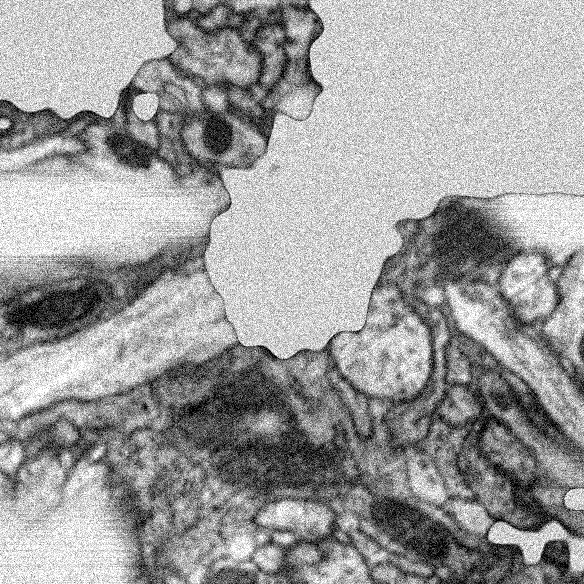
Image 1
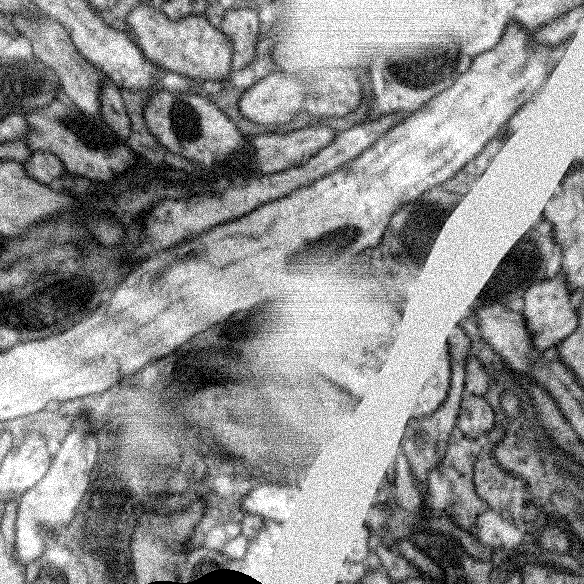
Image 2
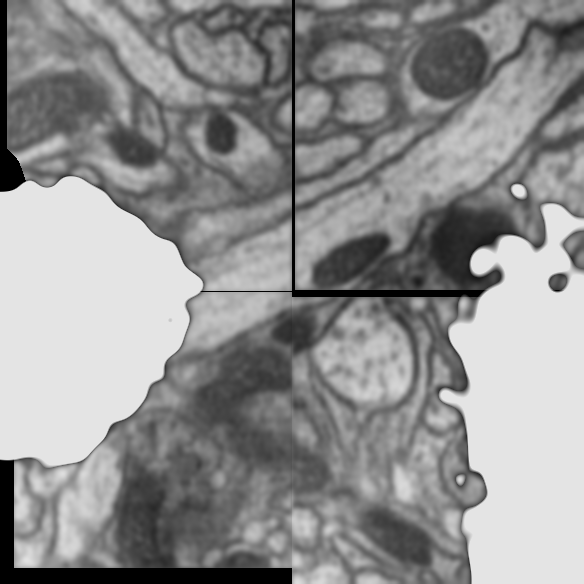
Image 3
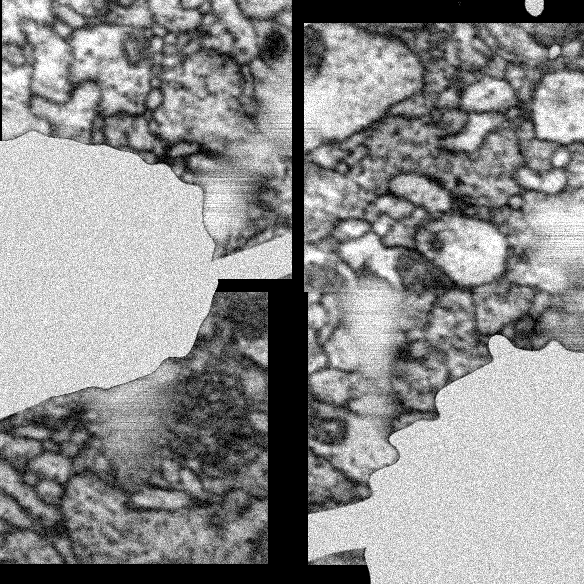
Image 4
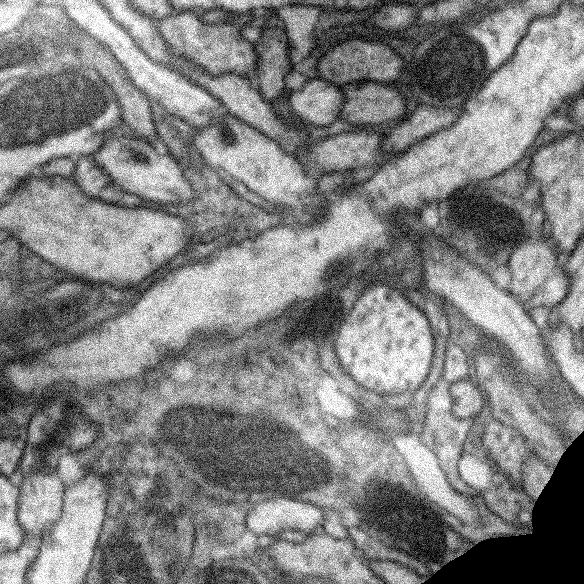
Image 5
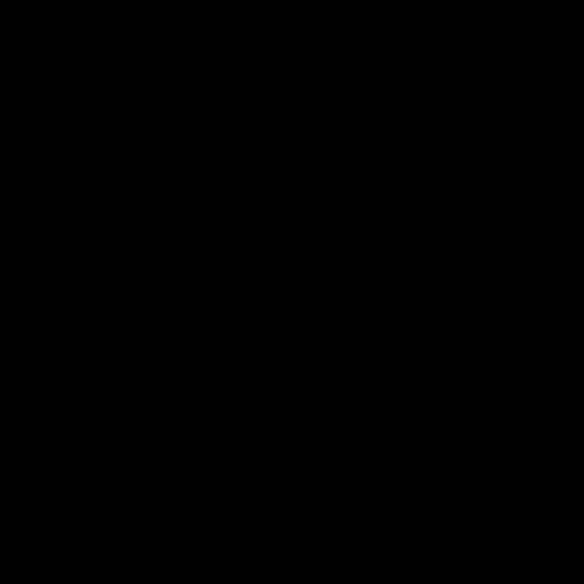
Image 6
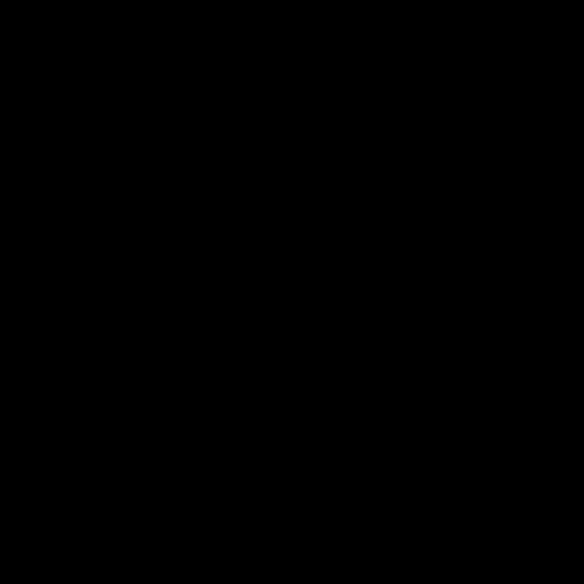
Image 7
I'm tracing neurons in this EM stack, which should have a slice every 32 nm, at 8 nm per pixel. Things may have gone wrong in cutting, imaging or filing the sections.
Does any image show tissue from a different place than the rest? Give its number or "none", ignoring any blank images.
4

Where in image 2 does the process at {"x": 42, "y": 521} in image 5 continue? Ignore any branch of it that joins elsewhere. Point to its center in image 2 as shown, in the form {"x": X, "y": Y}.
{"x": 26, "y": 465}

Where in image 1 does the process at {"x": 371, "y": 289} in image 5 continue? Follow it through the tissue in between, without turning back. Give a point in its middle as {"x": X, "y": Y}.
{"x": 383, "y": 349}

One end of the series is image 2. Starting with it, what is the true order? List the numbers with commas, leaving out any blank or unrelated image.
2, 3, 1, 5

